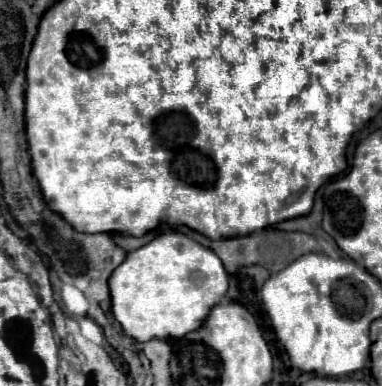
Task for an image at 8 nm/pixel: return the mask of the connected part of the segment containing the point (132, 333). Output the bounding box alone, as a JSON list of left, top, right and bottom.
[108,231,228,343]

